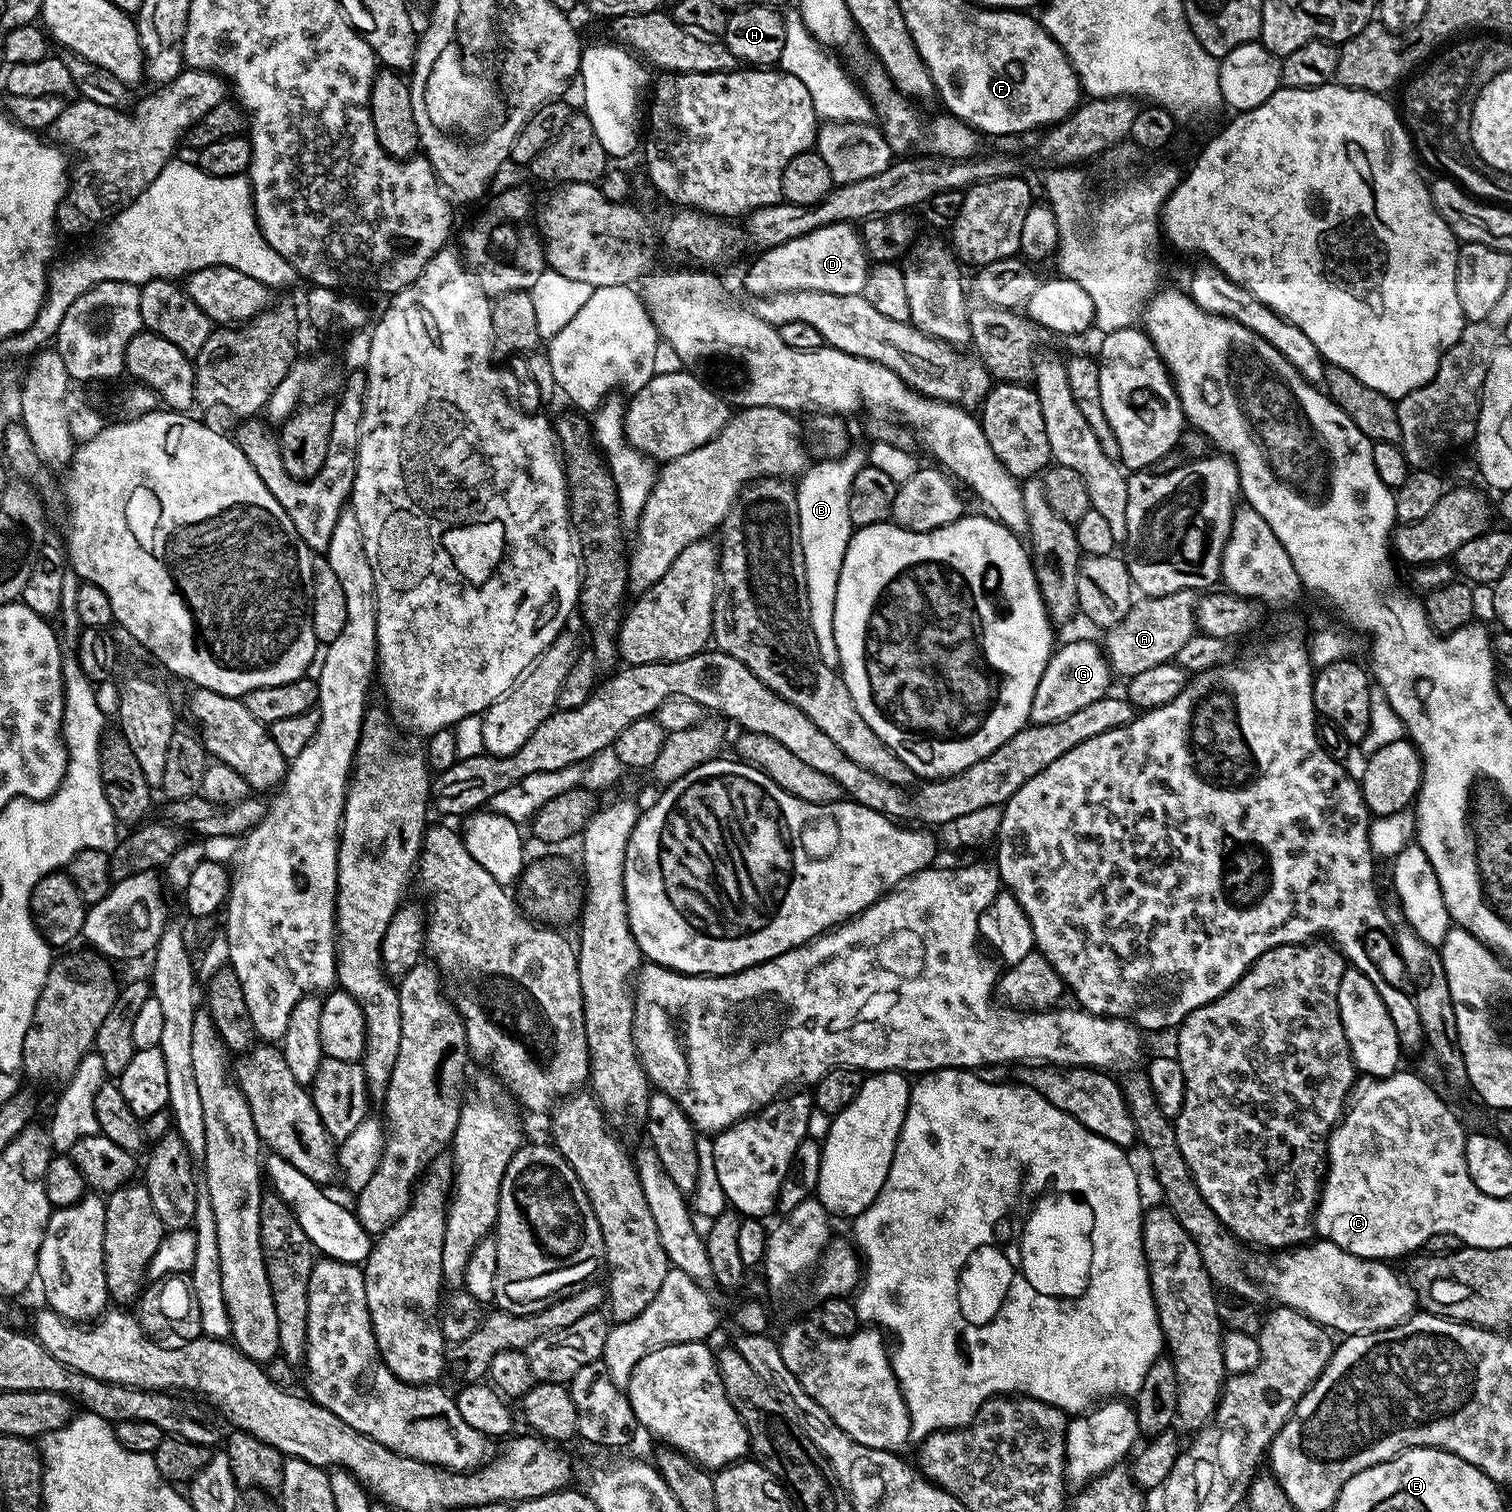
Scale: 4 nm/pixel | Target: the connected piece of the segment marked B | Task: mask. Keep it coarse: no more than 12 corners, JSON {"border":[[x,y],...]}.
{"border":[[868,448],[813,463],[795,485],[810,626],[839,669],[834,602],[850,486]]}

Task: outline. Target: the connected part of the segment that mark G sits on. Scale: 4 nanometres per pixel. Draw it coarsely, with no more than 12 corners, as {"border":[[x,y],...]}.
{"border":[[1072,640],[1053,651],[1029,721],[1070,718],[1109,691],[1103,647]]}

